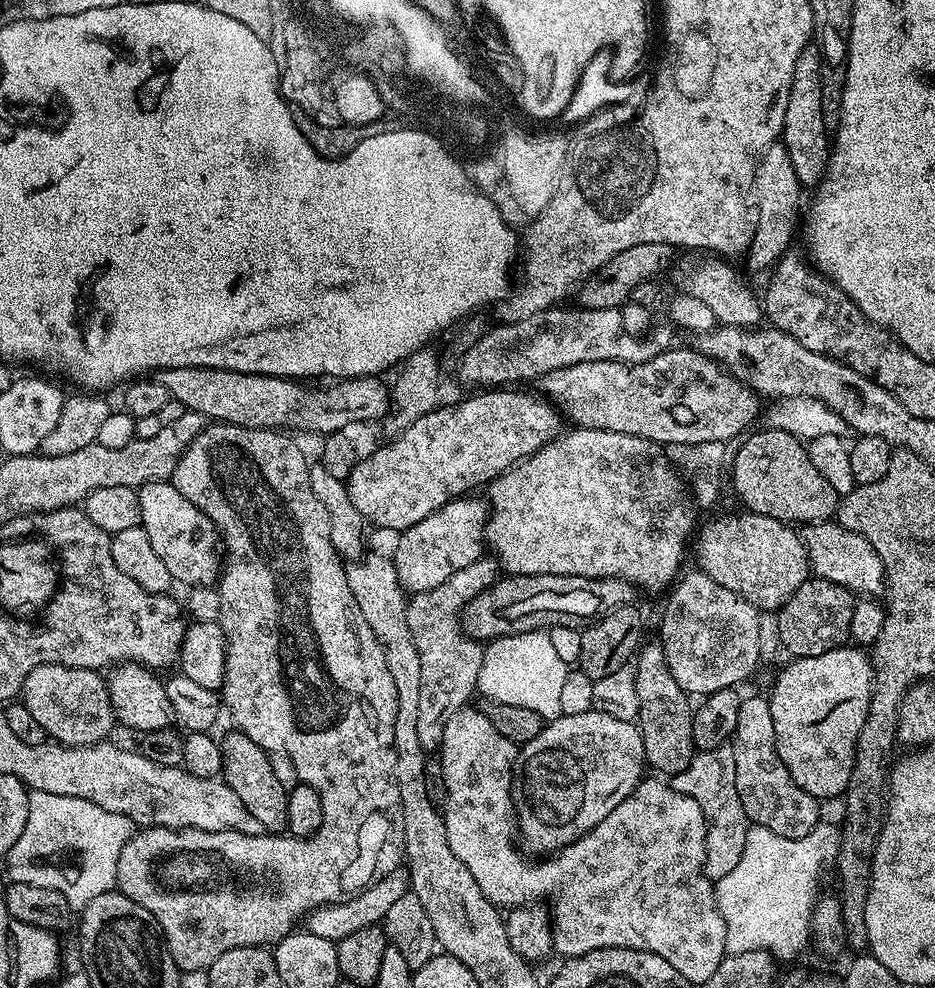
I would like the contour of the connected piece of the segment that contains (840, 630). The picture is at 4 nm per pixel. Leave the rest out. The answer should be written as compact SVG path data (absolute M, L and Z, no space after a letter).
M809 578L794 590L794 594L783 606L775 613L776 619L776 636L780 639L780 644L789 652L789 657L799 658L801 656L817 656L831 648L839 648L849 639L848 631L850 630L850 618L856 605L853 593L847 588L838 586L829 580L819 578Z

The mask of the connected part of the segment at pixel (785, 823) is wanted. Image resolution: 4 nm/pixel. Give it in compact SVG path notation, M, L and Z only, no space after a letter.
M775 748L772 752L772 762L766 764L760 756L760 768L744 768L740 770L740 758L734 754L734 774L738 786L738 798L742 798L742 810L746 810L749 821L757 828L774 830L774 834L782 834L782 838L806 838L816 824L821 823L821 801L815 800L794 778L790 778L790 770L786 770L786 762Z

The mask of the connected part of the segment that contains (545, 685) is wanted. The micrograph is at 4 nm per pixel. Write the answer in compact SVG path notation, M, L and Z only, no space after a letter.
M547 631L519 632L491 641L485 647L476 687L479 695L489 696L489 701L534 710L547 722L560 715L561 691L569 670L569 664L555 653Z

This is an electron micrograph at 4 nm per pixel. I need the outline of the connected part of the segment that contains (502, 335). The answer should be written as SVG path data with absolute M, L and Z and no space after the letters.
M553 306L538 314L530 314L530 318L522 318L509 324L497 323L496 328L489 327L484 336L466 350L464 357L458 361L460 380L464 384L480 384L476 386L516 386L519 380L539 381L542 374L550 374L550 370L562 370L566 366L578 366L578 362L622 362L623 364L641 364L654 358L659 352L667 352L673 347L673 329L667 323L658 323L650 334L643 338L631 336L623 329L621 309L618 308L564 308Z

